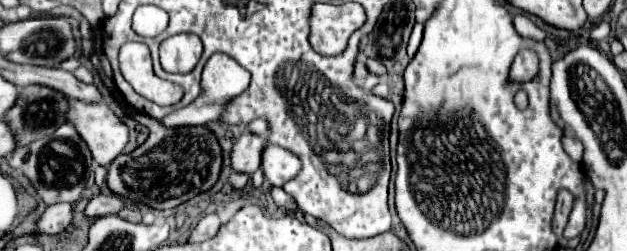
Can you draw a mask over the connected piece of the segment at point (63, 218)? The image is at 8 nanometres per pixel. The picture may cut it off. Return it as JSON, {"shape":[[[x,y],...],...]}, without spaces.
{"shape":[[[70,203],[50,205],[38,221],[38,233],[48,233],[48,235],[62,233],[72,223],[72,215],[74,215],[74,207]]]}

